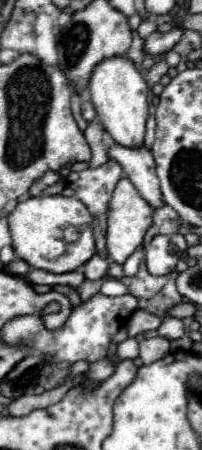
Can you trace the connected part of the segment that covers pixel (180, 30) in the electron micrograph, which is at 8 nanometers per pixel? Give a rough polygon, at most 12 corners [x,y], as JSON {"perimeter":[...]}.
{"perimeter":[[182,25],[146,37],[148,55],[168,53],[184,35]]}

